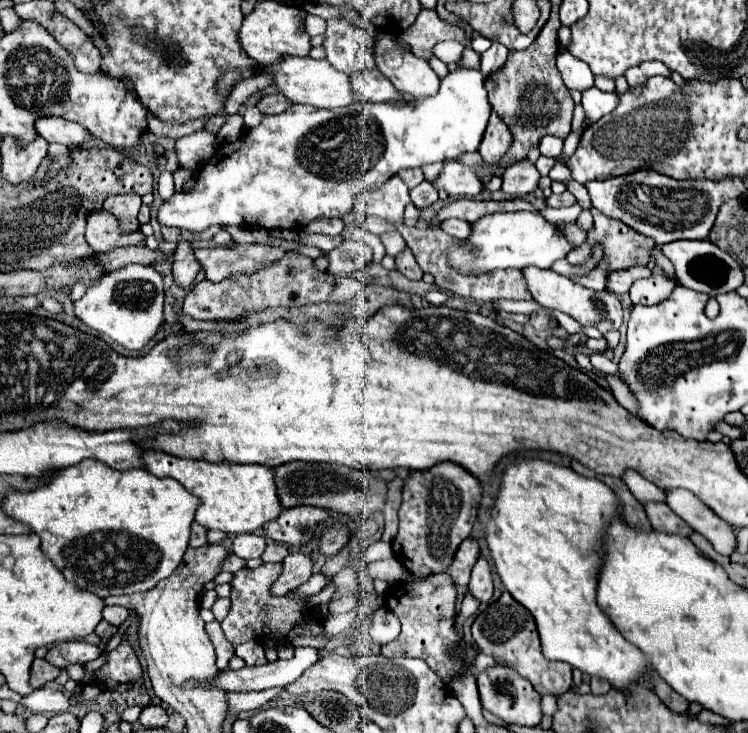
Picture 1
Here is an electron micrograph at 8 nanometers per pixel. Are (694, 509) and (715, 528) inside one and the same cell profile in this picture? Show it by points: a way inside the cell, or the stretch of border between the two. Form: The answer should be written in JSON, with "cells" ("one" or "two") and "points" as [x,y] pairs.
{"cells":"one","points":[[706,516]]}

